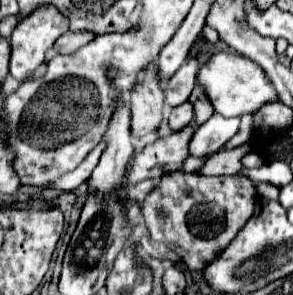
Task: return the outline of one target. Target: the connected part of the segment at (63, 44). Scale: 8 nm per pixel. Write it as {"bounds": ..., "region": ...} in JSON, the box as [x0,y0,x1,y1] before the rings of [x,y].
{"bounds":[53,32,93,54],"region":[[[67,32],[63,36],[57,38],[57,42],[53,44],[53,50],[57,54],[71,54],[75,50],[79,50],[81,46],[85,46],[89,40],[93,40],[91,32]]]}

